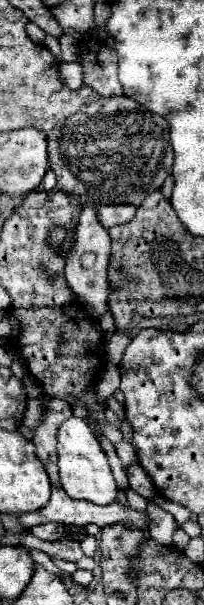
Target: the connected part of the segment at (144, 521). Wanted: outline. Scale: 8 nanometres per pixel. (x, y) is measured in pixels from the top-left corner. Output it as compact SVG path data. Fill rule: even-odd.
M52 487L52 499L48 501L46 507L34 511L34 513L22 513L20 515L20 521L24 523L26 529L32 529L34 525L40 525L40 523L48 523L48 521L56 521L56 523L64 523L64 525L78 525L78 527L84 527L84 525L98 525L98 527L104 527L104 525L110 525L110 523L122 523L126 527L132 527L132 529L146 529L150 525L150 515L148 511L136 511L132 507L126 507L122 503L112 503L112 505L106 505L106 507L98 507L98 505L92 505L88 501L74 501L70 499L62 487Z

